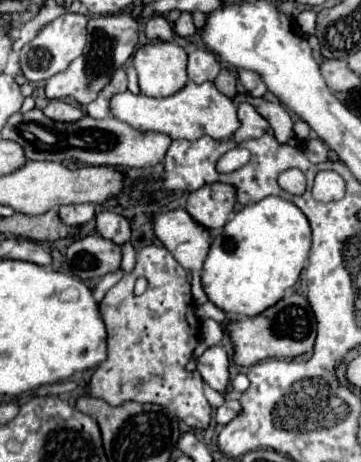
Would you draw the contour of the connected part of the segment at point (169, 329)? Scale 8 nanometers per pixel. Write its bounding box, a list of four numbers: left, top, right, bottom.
[88,246,212,430]

